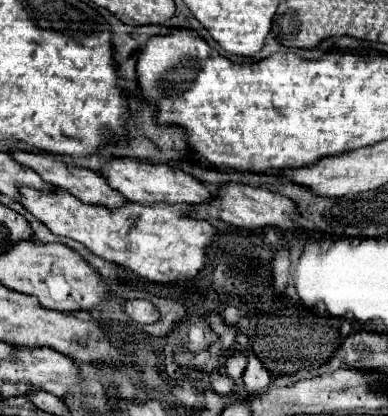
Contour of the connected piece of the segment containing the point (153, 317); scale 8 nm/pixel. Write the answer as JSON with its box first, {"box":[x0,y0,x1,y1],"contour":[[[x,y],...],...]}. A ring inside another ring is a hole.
{"box":[122,300,160,324],"contour":[[[124,300],[122,308],[132,320],[140,324],[156,324],[160,320],[160,312],[150,300]]]}

